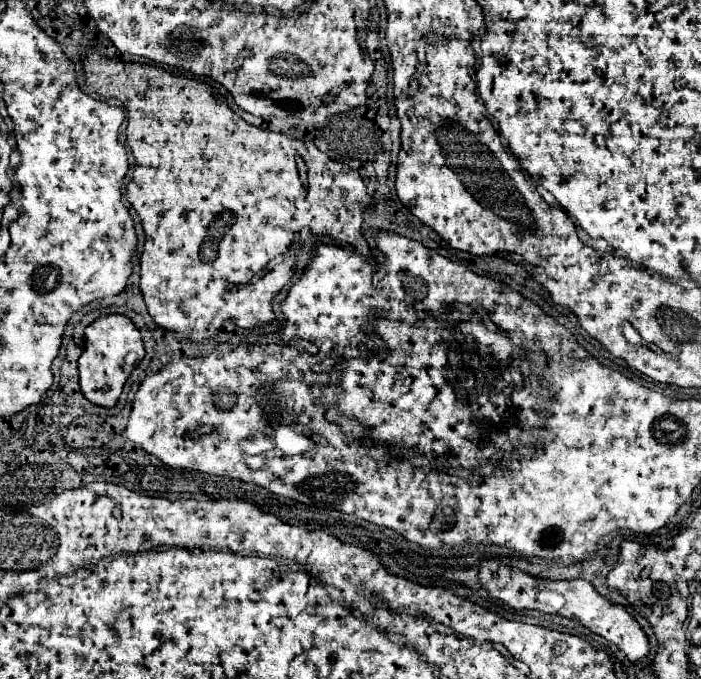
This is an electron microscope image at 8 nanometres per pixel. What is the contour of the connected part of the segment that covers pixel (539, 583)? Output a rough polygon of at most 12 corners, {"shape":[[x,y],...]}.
{"shape":[[483,561],[479,581],[511,609],[575,619],[629,661],[649,655],[631,613],[589,581],[545,581]]}

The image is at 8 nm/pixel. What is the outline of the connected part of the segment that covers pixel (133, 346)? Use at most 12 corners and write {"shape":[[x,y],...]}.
{"shape":[[125,315],[85,329],[79,385],[91,403],[113,407],[145,355]]}

